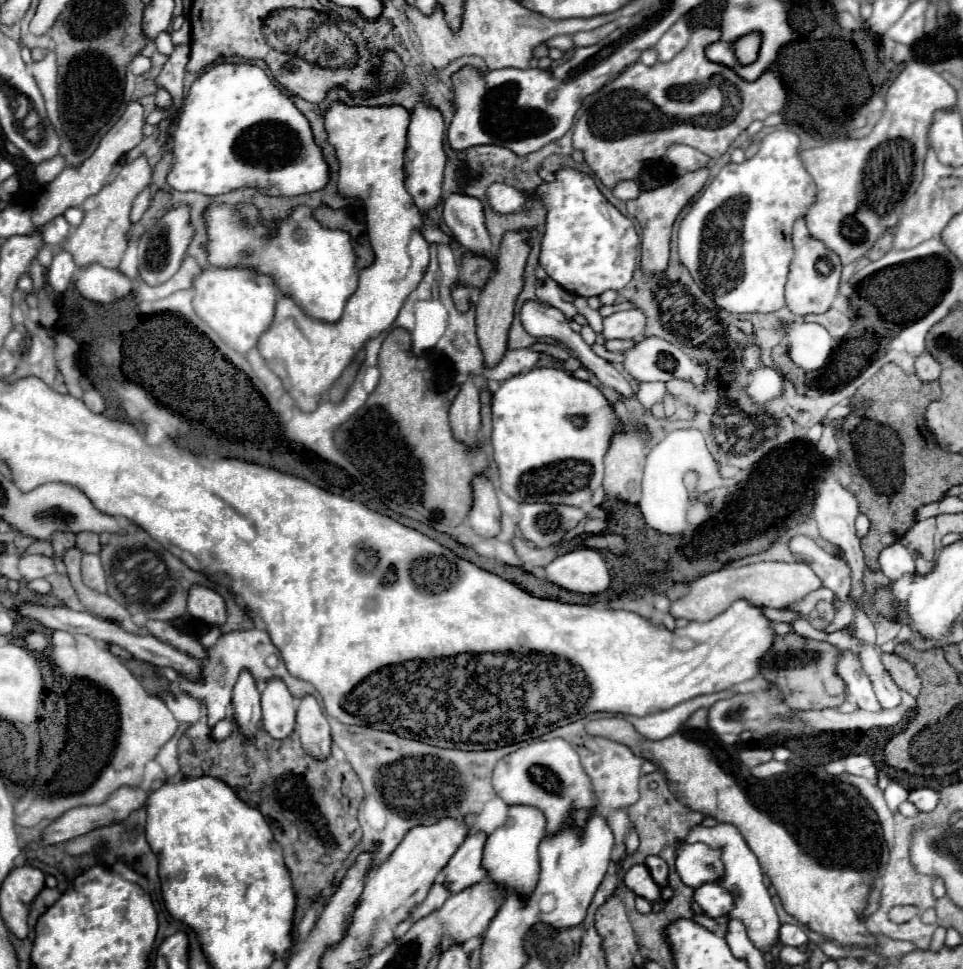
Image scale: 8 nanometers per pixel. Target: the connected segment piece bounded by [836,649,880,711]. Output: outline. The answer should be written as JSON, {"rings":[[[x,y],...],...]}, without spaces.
{"rings":[[[840,649],[838,651],[838,663],[836,663],[836,671],[840,675],[840,679],[846,685],[846,693],[850,695],[850,699],[860,707],[860,709],[868,709],[868,711],[876,711],[880,709],[880,705],[876,703],[874,691],[872,691],[872,683],[868,681],[868,677],[864,675],[858,659],[854,657],[854,653],[850,649]]]}

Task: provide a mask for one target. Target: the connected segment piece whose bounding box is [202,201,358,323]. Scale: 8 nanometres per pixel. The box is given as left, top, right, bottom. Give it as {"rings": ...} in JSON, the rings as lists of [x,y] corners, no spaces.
{"rings":[[[212,201],[204,213],[206,223],[206,255],[210,267],[246,267],[252,271],[258,271],[260,275],[270,275],[274,279],[276,289],[280,295],[286,295],[302,307],[302,311],[318,321],[324,323],[338,323],[344,311],[346,301],[358,287],[358,269],[356,269],[356,255],[352,247],[352,239],[346,231],[340,229],[328,229],[322,227],[308,205],[296,205],[292,207],[290,215],[286,219],[274,219],[274,221],[262,221],[260,211],[254,205],[244,203],[218,203]]]}

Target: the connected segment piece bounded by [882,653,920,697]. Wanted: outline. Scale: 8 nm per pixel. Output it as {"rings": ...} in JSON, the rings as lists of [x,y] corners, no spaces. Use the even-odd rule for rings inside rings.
{"rings":[[[882,653],[882,663],[886,665],[886,669],[890,671],[890,675],[894,677],[896,685],[904,691],[908,691],[912,697],[918,697],[918,691],[920,691],[920,679],[918,675],[914,673],[912,665],[908,661],[904,661],[902,657],[898,655],[886,655]]]}

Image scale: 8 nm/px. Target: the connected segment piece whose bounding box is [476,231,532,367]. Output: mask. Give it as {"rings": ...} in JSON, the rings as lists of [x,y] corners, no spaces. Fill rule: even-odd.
{"rings":[[[520,231],[520,233],[506,233],[498,251],[498,271],[490,277],[490,281],[486,283],[486,287],[480,291],[478,301],[476,301],[476,327],[478,327],[478,341],[486,359],[486,365],[496,365],[500,363],[500,359],[504,357],[508,345],[508,329],[512,323],[512,311],[514,311],[514,303],[518,293],[522,291],[522,271],[526,265],[526,257],[528,257],[528,237],[532,233],[530,231]]]}

